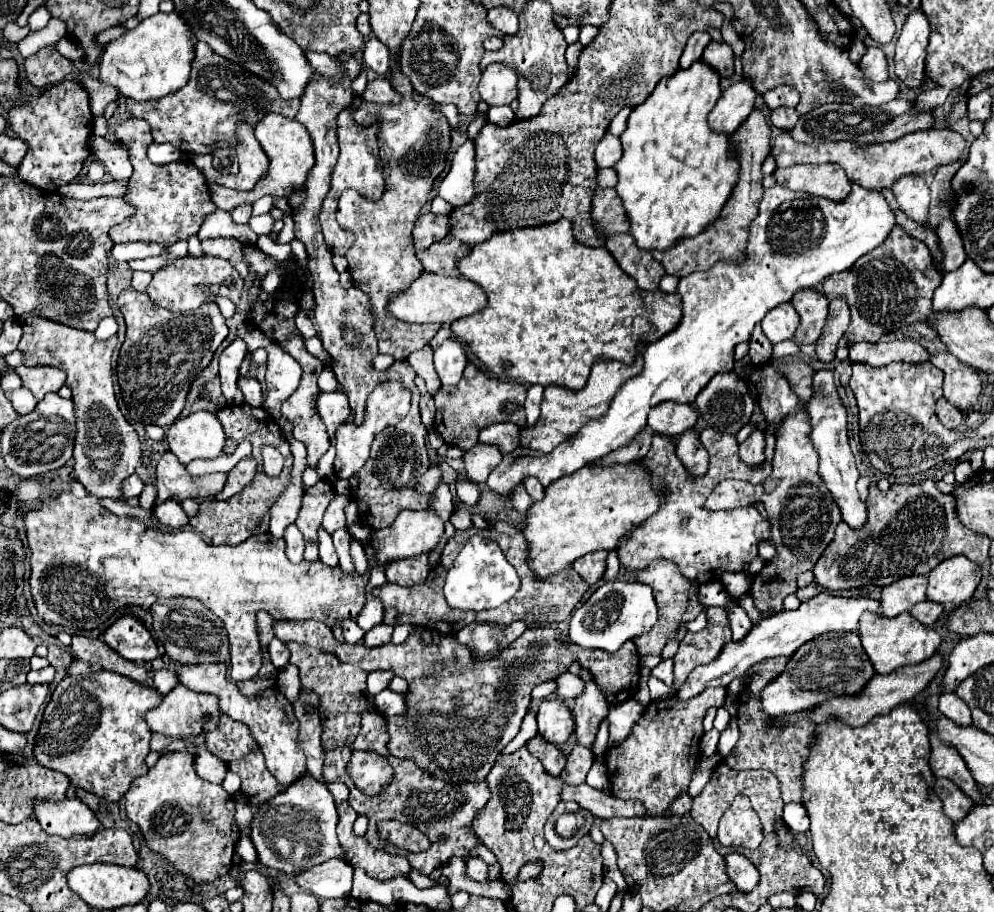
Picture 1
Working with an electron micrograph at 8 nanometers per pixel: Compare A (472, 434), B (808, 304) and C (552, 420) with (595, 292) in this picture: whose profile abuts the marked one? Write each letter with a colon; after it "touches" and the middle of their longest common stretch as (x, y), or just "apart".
A: touches (506, 378)
B: apart
C: touches (597, 361)

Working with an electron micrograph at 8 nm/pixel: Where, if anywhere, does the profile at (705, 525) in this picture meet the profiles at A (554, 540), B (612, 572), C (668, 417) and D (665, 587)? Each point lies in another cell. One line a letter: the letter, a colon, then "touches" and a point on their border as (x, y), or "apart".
A: touches (653, 513)
B: touches (617, 558)
C: touches (664, 435)
D: touches (673, 564)

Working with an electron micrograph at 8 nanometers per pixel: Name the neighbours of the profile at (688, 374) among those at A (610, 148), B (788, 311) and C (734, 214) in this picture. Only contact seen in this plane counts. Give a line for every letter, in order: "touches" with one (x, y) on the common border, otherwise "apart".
A: apart
B: touches (774, 307)
C: touches (746, 244)

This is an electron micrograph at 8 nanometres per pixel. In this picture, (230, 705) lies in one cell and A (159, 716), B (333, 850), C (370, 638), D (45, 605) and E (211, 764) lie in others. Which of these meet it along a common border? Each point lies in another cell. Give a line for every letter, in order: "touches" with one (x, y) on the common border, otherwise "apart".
A: touches (204, 693)
B: touches (295, 781)
C: apart
D: touches (229, 674)
E: apart

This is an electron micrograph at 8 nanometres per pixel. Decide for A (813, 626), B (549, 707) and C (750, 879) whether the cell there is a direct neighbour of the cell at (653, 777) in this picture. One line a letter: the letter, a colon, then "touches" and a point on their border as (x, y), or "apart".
A: touches (699, 693)
B: apart
C: apart

